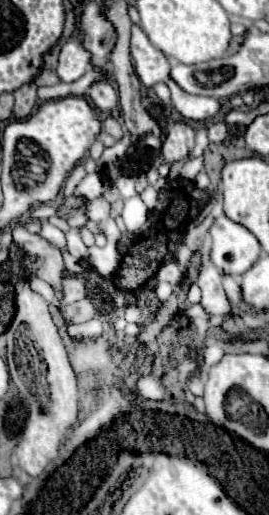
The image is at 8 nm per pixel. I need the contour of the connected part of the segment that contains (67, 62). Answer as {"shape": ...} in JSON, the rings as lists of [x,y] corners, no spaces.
{"shape":[[[76,33],[64,43],[60,51],[56,75],[64,83],[74,83],[88,71],[88,67],[90,67],[90,55],[88,51],[84,51],[84,47],[80,47],[80,37]]]}

